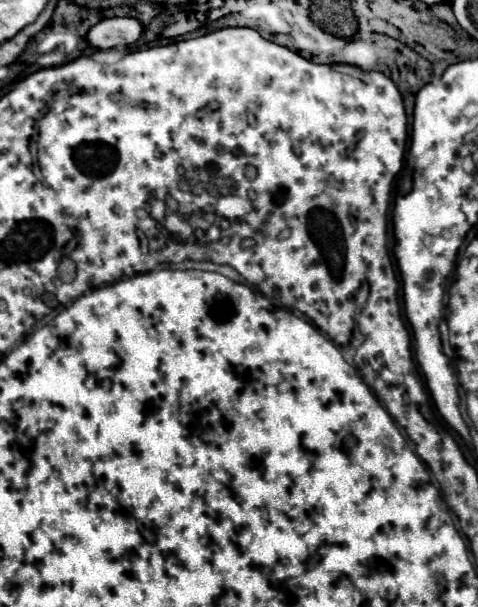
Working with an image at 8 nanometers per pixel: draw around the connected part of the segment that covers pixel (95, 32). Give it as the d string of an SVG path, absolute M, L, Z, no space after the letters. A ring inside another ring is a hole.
M112 17L104 19L88 31L88 43L94 49L114 49L120 45L130 45L144 33L144 23L132 17Z

